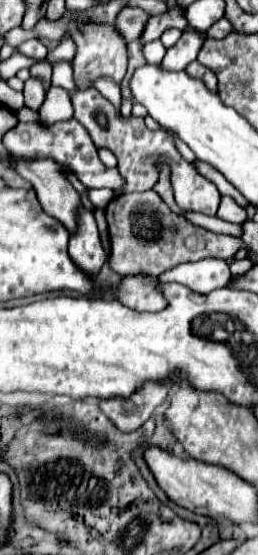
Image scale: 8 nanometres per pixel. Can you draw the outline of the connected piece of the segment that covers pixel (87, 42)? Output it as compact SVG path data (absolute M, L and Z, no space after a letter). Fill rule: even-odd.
M76 20L70 22L70 36L76 44L76 54L72 58L74 68L74 82L76 88L90 88L94 80L98 78L112 78L116 84L122 84L126 76L126 42L122 42L122 36L118 36L118 30L114 26L102 26L102 24L86 24L82 28L76 28Z

